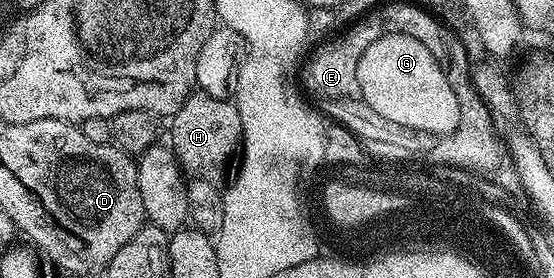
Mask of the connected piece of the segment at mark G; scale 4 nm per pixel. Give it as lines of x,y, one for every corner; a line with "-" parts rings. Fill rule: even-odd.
393,36
374,44
361,62
360,78
369,102
391,120
425,128
441,137
449,136
459,126
462,97
453,89
439,62
416,40

